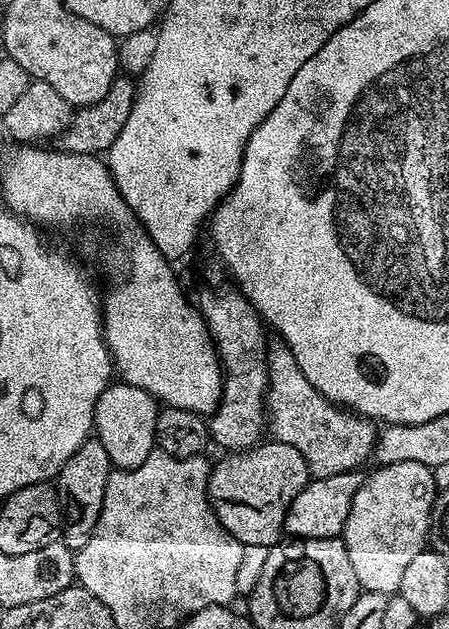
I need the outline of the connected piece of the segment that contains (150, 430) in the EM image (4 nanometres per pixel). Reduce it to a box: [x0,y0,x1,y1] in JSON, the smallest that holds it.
[93,381,159,471]

